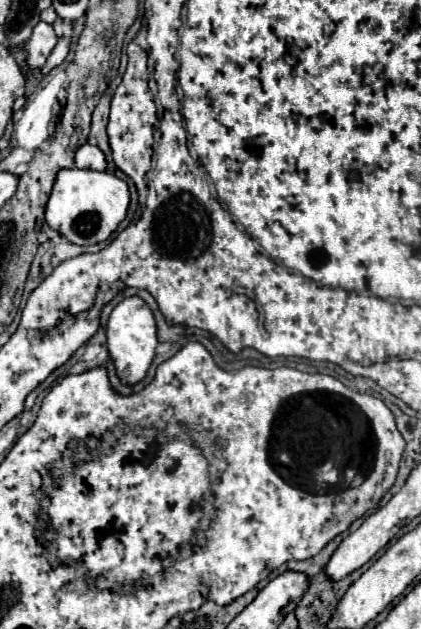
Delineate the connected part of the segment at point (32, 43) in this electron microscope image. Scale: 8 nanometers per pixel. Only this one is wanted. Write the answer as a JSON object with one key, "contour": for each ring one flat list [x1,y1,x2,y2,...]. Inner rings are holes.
{"contour":[[41,21,33,29,33,35,23,45,23,51,27,55,27,65,31,69,43,67,45,61,47,61,47,57,49,57,49,53,53,51,55,45,57,45,57,35,55,35,53,27]]}

